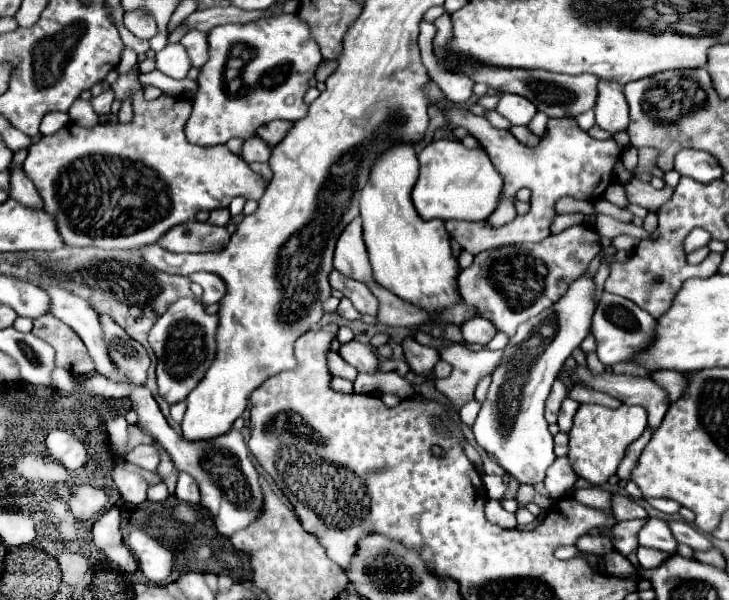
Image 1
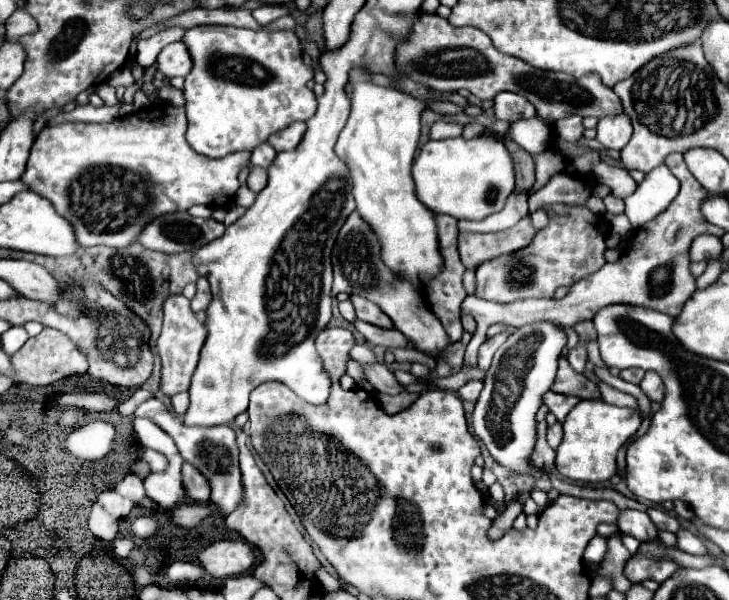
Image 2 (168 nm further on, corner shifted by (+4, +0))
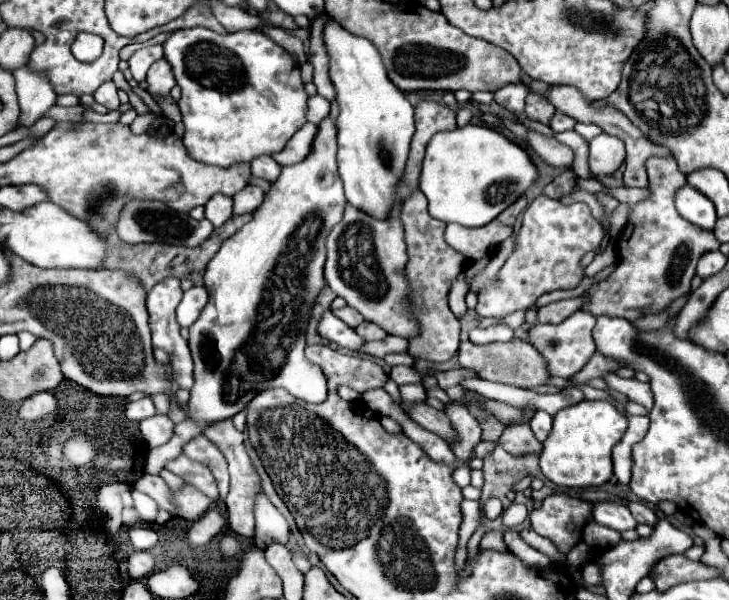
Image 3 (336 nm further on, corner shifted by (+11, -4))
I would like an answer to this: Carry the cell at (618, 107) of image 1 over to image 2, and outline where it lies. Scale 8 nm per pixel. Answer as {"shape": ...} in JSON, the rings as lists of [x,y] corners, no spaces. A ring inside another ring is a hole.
{"shape":[[[624,111],[614,113],[612,117],[602,117],[598,119],[598,135],[596,139],[606,147],[606,149],[616,149],[620,151],[632,137],[632,125],[628,121],[628,115]]]}

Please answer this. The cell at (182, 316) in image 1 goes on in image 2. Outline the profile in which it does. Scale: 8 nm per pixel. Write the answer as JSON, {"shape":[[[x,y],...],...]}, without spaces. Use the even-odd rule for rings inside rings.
{"shape":[[[170,295],[168,301],[164,301],[164,317],[162,317],[162,331],[158,337],[158,353],[162,359],[162,379],[160,389],[164,395],[174,397],[176,393],[188,391],[192,373],[198,365],[200,349],[206,341],[206,329],[204,323],[196,319],[196,313],[190,309],[190,301],[184,295]]]}

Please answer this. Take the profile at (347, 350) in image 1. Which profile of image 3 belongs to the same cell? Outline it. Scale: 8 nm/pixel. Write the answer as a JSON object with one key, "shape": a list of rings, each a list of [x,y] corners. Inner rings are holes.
{"shape":[[[417,403],[413,407],[409,407],[409,417],[413,421],[417,421],[421,427],[425,427],[427,431],[437,433],[441,439],[445,439],[449,445],[453,445],[457,441],[455,429],[449,421],[449,417],[443,411],[437,411],[425,403]]]}

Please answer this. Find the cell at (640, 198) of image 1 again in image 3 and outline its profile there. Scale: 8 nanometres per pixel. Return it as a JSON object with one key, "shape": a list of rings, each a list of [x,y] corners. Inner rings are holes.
{"shape":[[[527,129],[527,141],[533,151],[553,167],[567,167],[573,163],[573,151],[567,145],[559,143],[555,137],[541,135],[535,129]]]}

